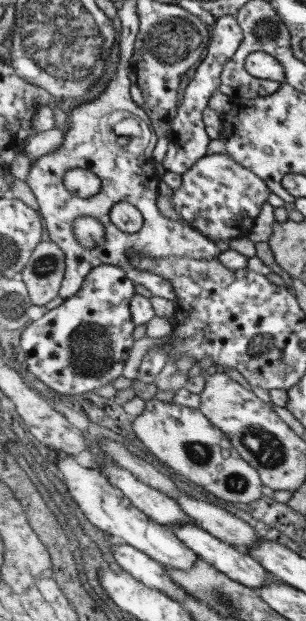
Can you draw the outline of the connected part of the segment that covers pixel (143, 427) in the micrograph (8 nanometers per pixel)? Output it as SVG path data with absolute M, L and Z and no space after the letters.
M156 399L145 401L146 407L142 414L132 421L132 430L136 437L150 450L150 455L164 462L171 471L180 474L188 482L191 481L199 486L204 486L208 492L216 494L218 498L226 502L244 502L250 504L262 496L263 484L259 474L251 467L234 449L228 437L214 426L200 409L180 406L174 401L164 402Z

